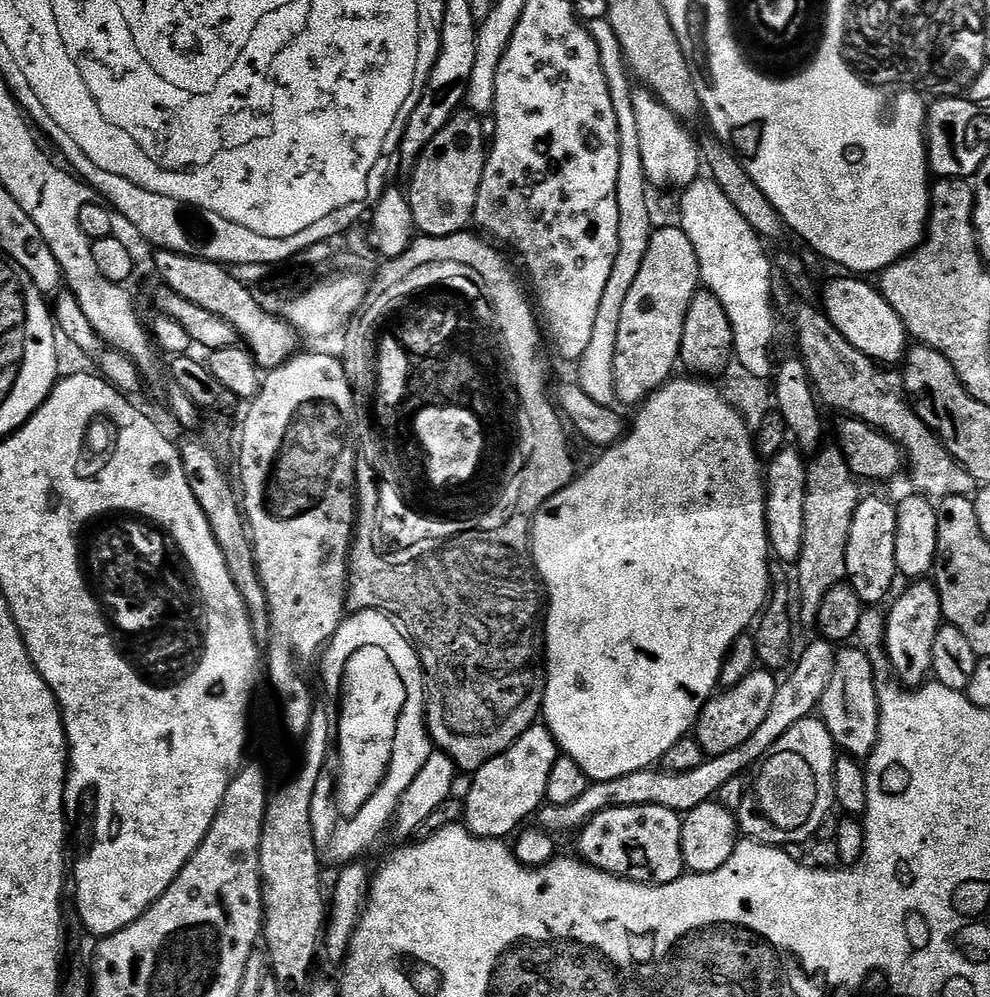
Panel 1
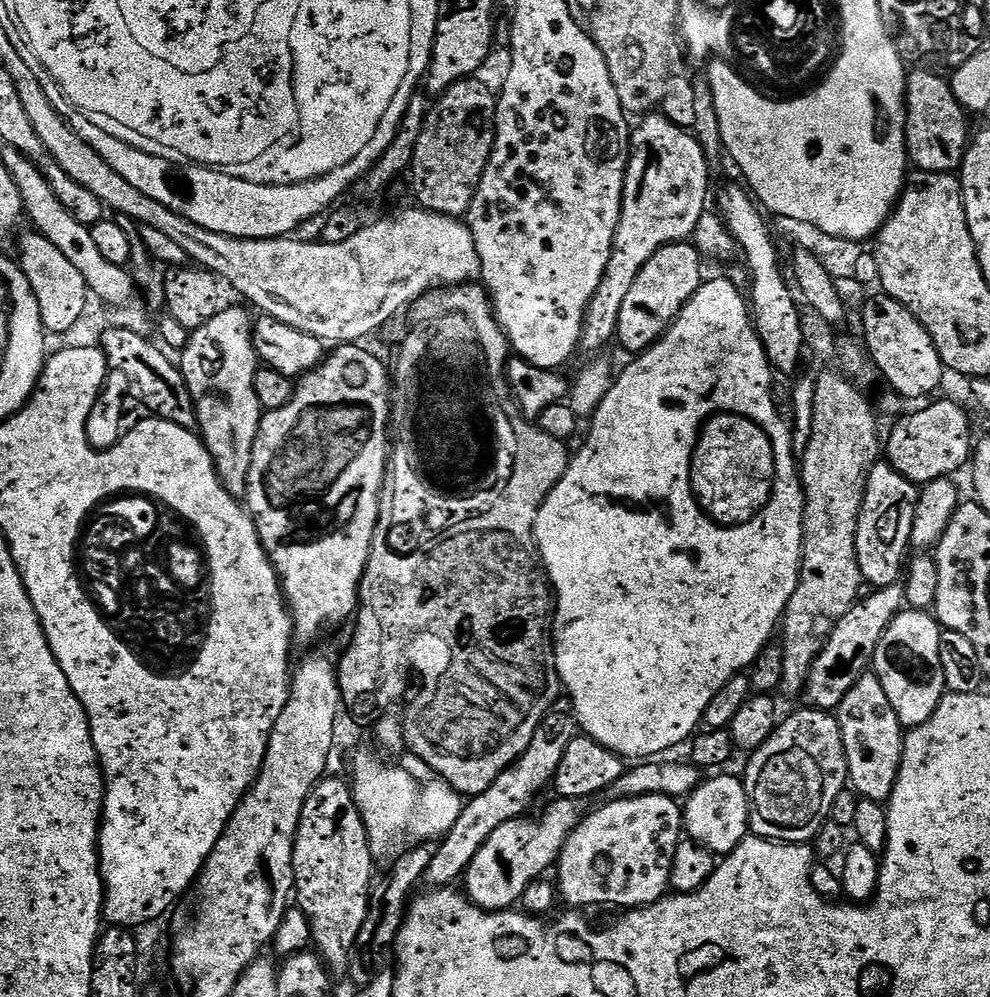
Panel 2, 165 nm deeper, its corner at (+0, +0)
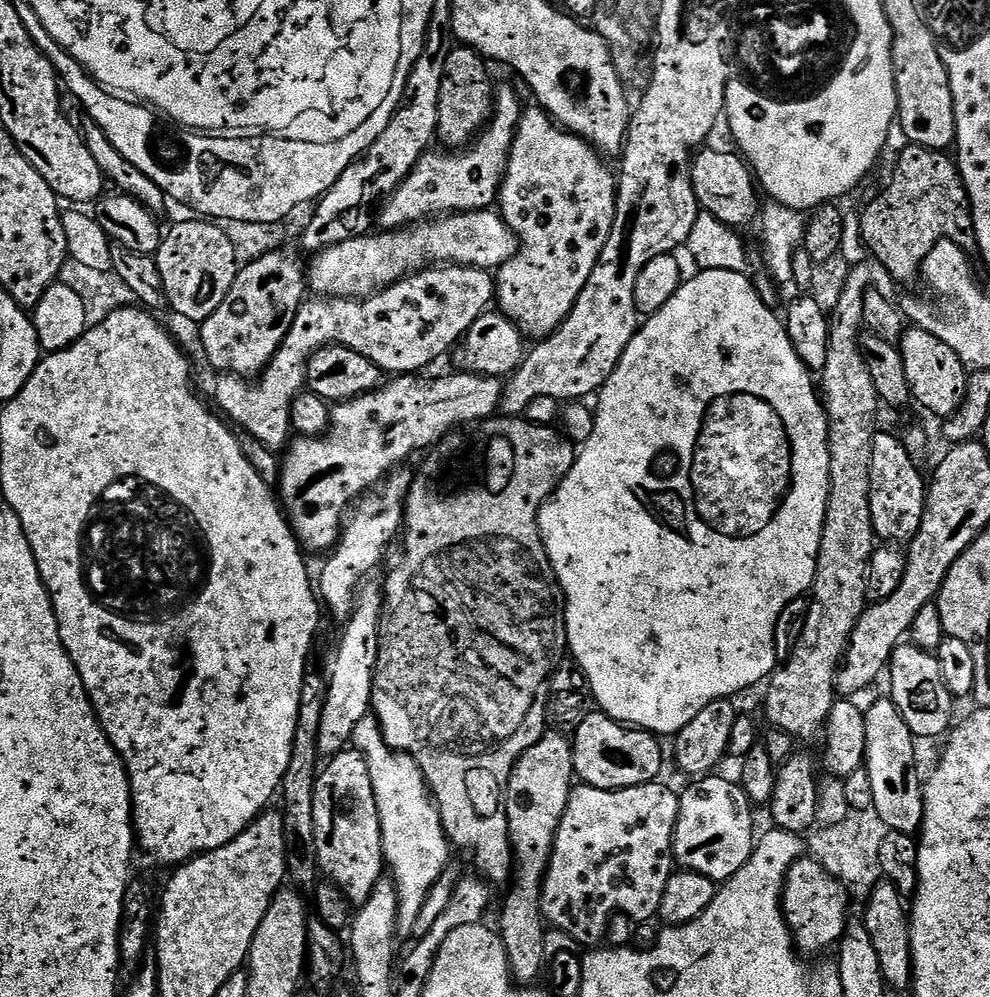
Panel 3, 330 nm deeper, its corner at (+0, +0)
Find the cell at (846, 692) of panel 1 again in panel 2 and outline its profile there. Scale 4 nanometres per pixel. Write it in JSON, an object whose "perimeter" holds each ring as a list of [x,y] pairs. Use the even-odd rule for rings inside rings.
{"perimeter":[[[866,674],[854,682],[854,690],[842,698],[840,707],[834,715],[840,724],[842,742],[848,759],[848,779],[856,795],[866,800],[886,802],[892,796],[896,779],[900,773],[900,759],[904,749],[905,729],[898,722],[898,714],[894,714],[894,706],[890,706],[890,698],[886,698],[886,690],[882,690],[882,682],[875,674]]]}

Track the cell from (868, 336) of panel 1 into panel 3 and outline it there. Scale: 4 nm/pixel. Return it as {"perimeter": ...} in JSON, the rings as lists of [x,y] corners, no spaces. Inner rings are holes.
{"perimeter":[[[912,326],[898,341],[902,366],[906,368],[906,378],[912,391],[912,400],[920,403],[928,412],[939,418],[947,418],[960,409],[964,392],[968,388],[969,373],[954,350],[932,337],[926,330]]]}

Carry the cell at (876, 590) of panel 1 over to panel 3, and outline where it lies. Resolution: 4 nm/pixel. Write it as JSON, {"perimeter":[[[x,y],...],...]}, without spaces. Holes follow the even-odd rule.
{"perimeter":[[[884,430],[877,431],[870,462],[870,514],[877,537],[896,546],[911,542],[922,522],[925,495],[925,477],[910,462],[901,437],[891,436]]]}

